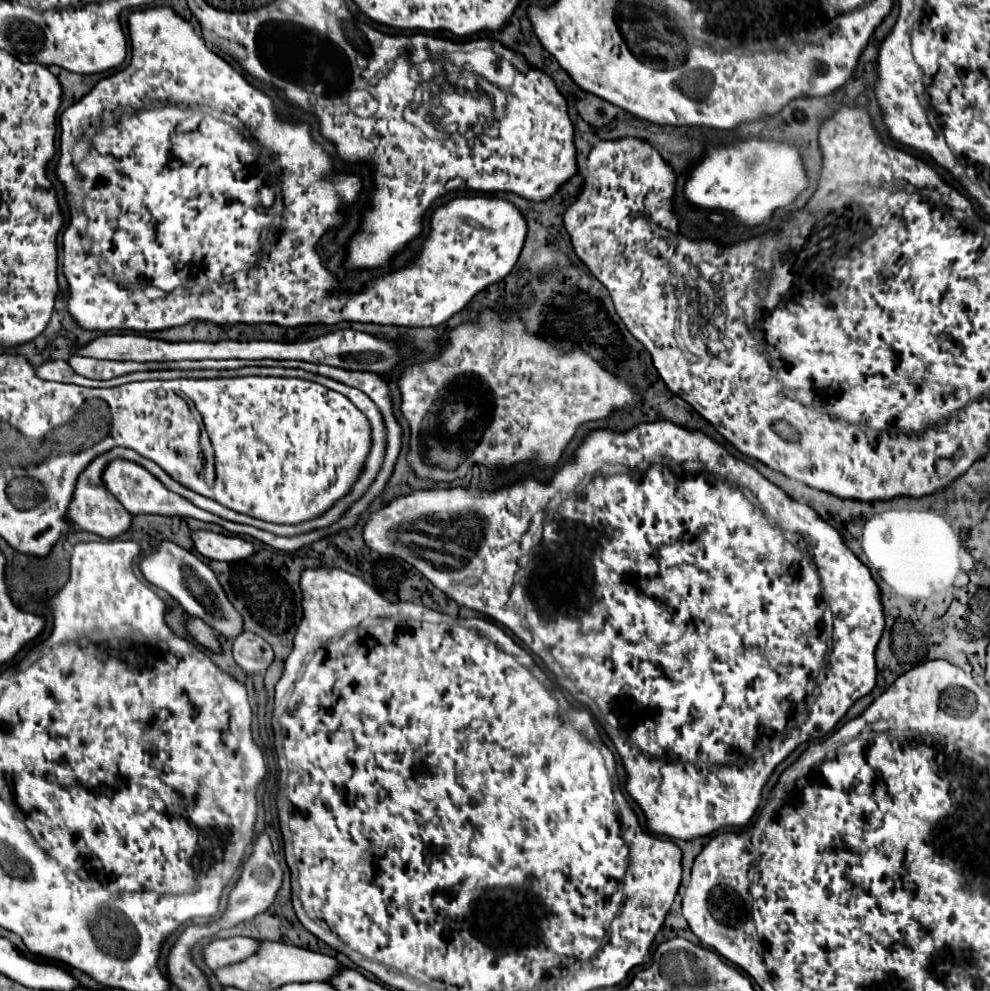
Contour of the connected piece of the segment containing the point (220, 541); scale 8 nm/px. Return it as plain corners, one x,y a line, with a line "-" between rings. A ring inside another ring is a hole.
195,530
191,532
191,540
195,550
211,560
245,560
255,552
255,546
239,536
225,536
217,532
207,532
207,530

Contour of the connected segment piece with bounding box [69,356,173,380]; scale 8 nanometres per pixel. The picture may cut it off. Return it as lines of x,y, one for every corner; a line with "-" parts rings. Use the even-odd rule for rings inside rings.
71,356
69,366
81,376
95,378
95,380
109,380
137,370
173,370
173,362
169,366
157,366
157,362
147,362
147,364
111,362
111,360
107,362
107,360
95,360
95,358
83,358
83,356

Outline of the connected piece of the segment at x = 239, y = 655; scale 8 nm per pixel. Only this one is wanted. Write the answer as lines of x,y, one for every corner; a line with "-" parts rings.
243,632
233,642
233,658
247,672
263,672
273,660
271,646
253,632

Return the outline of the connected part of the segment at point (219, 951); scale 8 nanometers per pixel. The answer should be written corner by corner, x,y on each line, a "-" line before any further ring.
233,936
227,940
211,940
203,946
203,962
211,968
223,968
227,964
235,964
259,950
257,942
245,936

